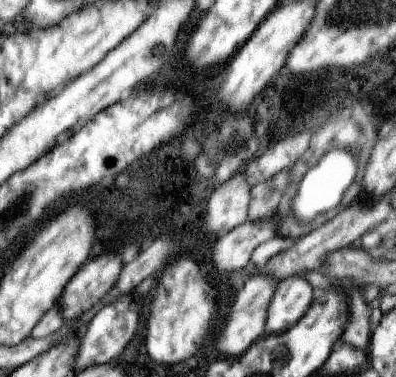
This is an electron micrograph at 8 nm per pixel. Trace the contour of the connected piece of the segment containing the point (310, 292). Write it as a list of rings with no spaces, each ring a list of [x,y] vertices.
[[[301,276],[277,282],[264,323],[265,333],[280,334],[288,330],[308,310],[316,290]]]

